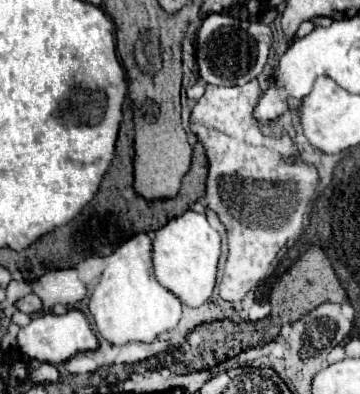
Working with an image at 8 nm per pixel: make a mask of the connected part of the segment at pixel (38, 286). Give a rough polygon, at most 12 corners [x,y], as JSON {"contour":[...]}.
{"contour":[[75,269],[49,271],[33,283],[43,309],[87,295]]}

